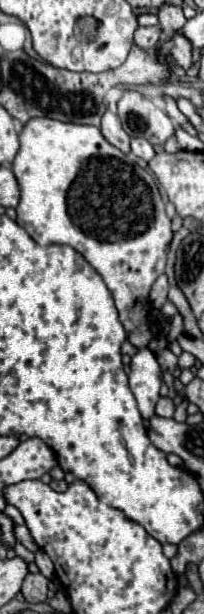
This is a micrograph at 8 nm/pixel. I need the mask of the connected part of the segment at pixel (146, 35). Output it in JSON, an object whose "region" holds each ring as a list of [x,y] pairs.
{"region":[[[137,27],[137,31],[135,31],[135,43],[137,43],[141,49],[151,51],[151,49],[157,47],[159,33],[161,33],[159,27]]]}

